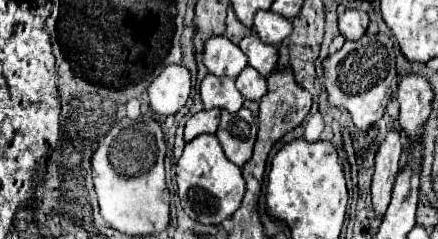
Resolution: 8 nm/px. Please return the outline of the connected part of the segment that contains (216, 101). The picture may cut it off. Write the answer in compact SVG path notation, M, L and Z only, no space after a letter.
M208 74L202 84L200 84L200 96L204 102L204 110L212 110L212 108L220 108L220 110L228 110L230 114L238 112L242 108L242 94L238 92L236 80L230 76L212 76Z

